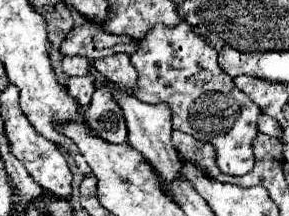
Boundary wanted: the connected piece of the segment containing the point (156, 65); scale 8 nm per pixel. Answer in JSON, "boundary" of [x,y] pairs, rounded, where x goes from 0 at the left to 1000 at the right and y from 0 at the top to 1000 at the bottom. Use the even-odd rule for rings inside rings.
{"boundary":[[[626,102],[606,130],[585,130],[571,111],[543,111],[522,130],[516,167],[481,185],[474,241],[453,250],[453,296],[481,333],[481,380],[474,380],[474,426],[467,454],[509,481],[543,481],[571,472],[592,500],[592,556],[599,556],[599,602],[626,602],[640,620],[675,630],[689,657],[723,657],[744,676],[744,750],[765,796],[834,815],[855,806],[875,778],[875,685],[869,657],[889,630],[889,546],[903,509],[848,426],[820,417],[806,389],[806,361],[792,361],[751,296],[751,241],[709,204],[682,157],[661,148],[661,120]]]}

